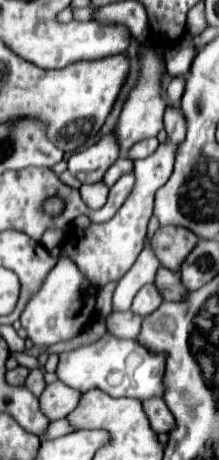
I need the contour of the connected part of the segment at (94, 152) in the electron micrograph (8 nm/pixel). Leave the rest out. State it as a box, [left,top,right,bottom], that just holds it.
[67,133,119,183]

